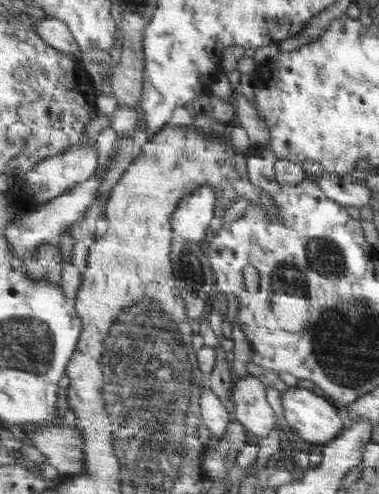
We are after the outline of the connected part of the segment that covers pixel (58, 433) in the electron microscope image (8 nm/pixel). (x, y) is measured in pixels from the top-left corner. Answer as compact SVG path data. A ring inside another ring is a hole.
M61 424L38 431L33 434L33 442L35 442L37 450L45 456L46 462L58 470L59 475L73 476L84 471L82 436L77 428Z

